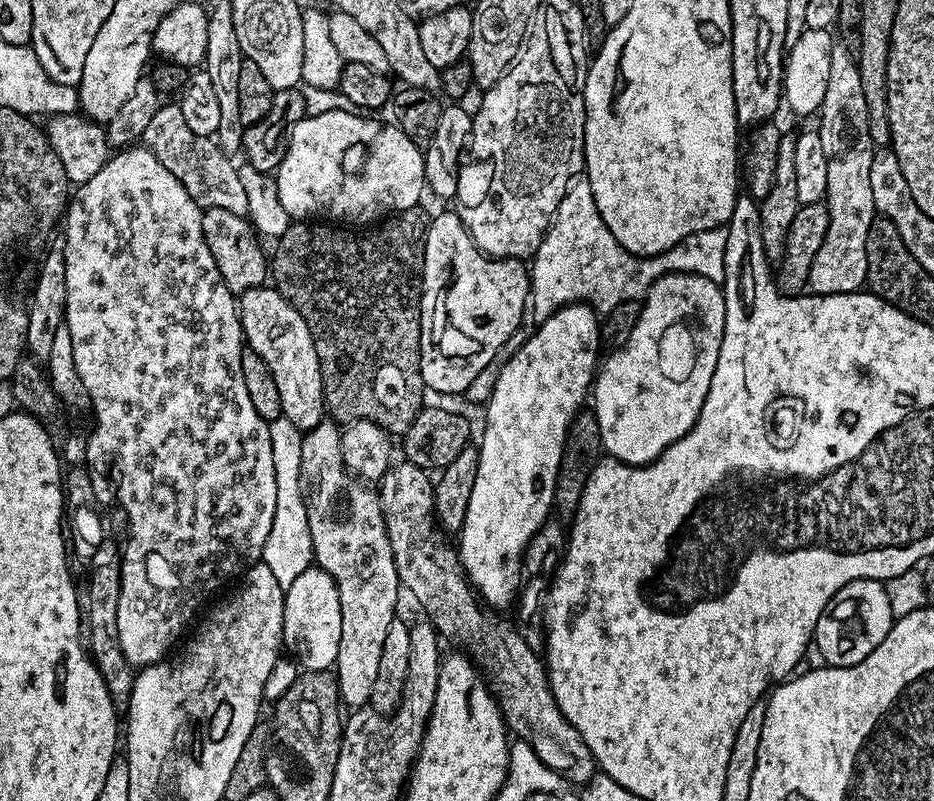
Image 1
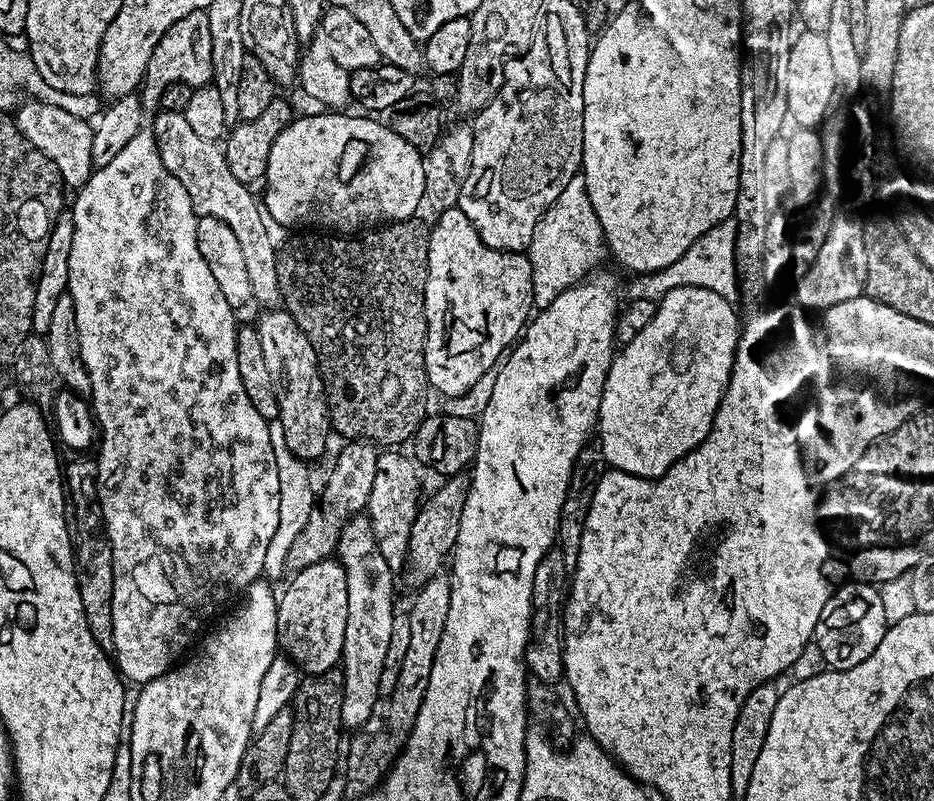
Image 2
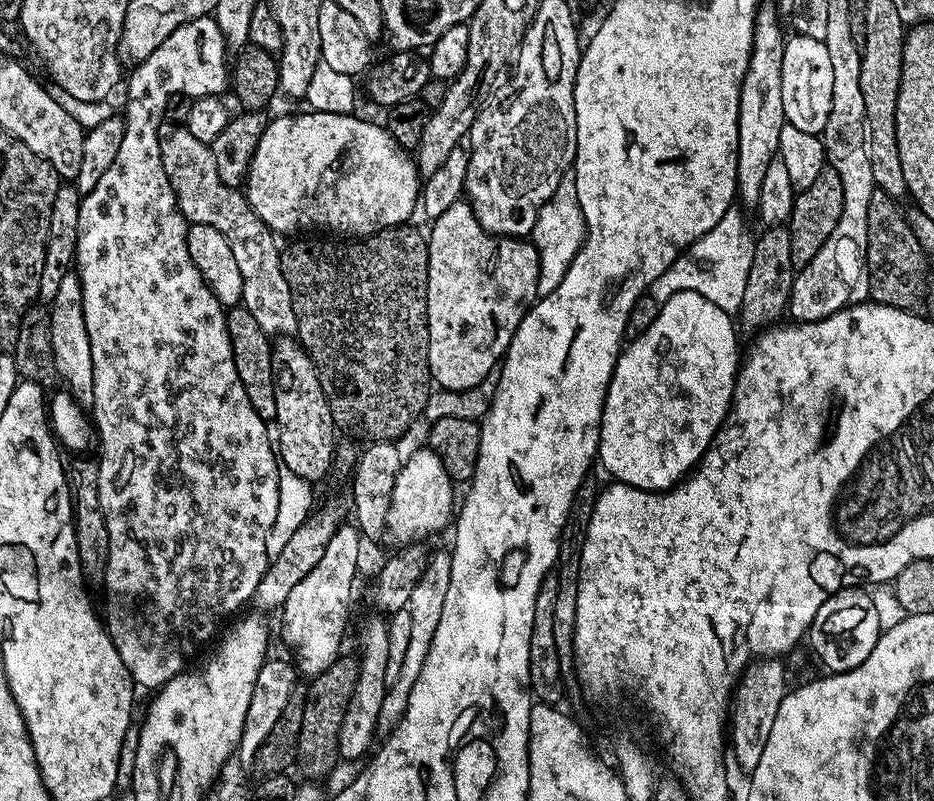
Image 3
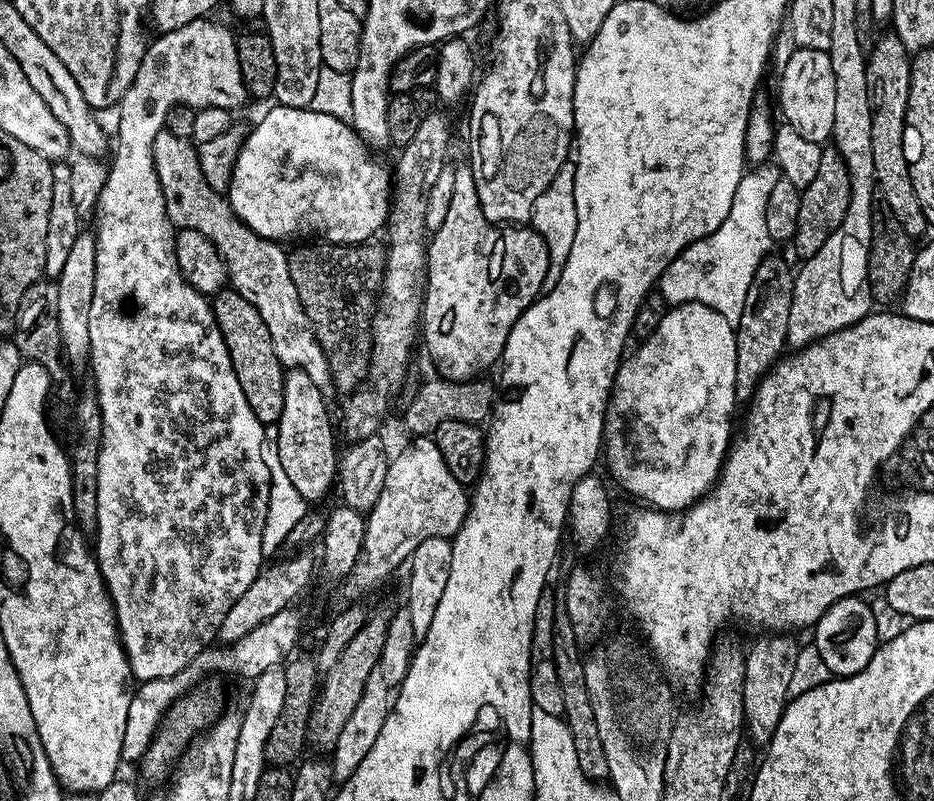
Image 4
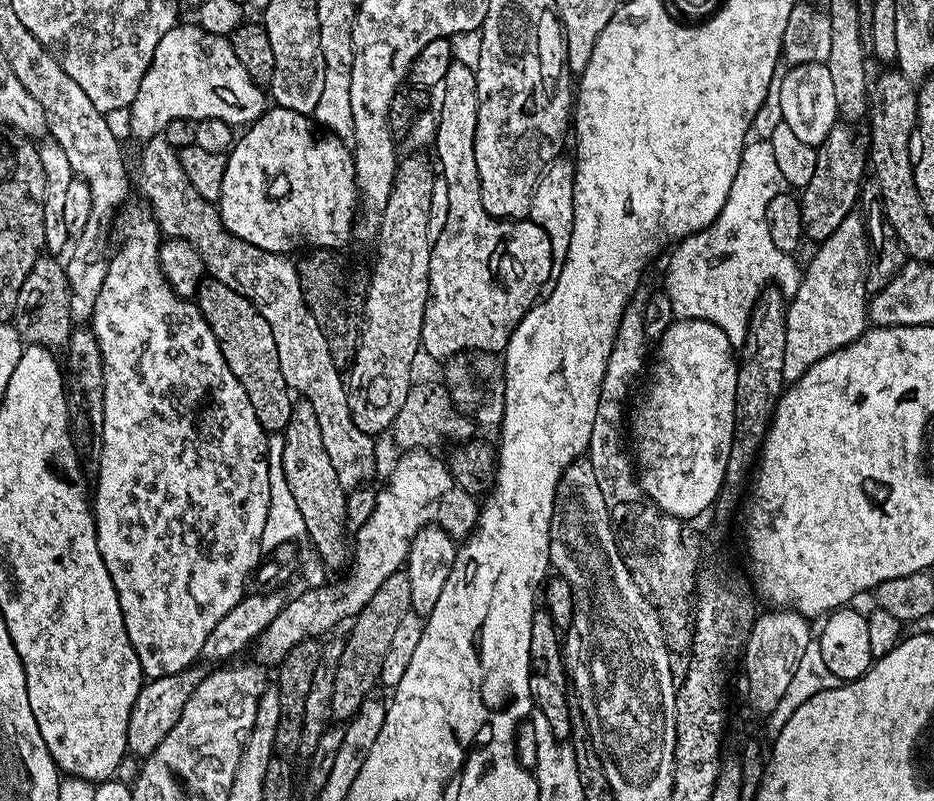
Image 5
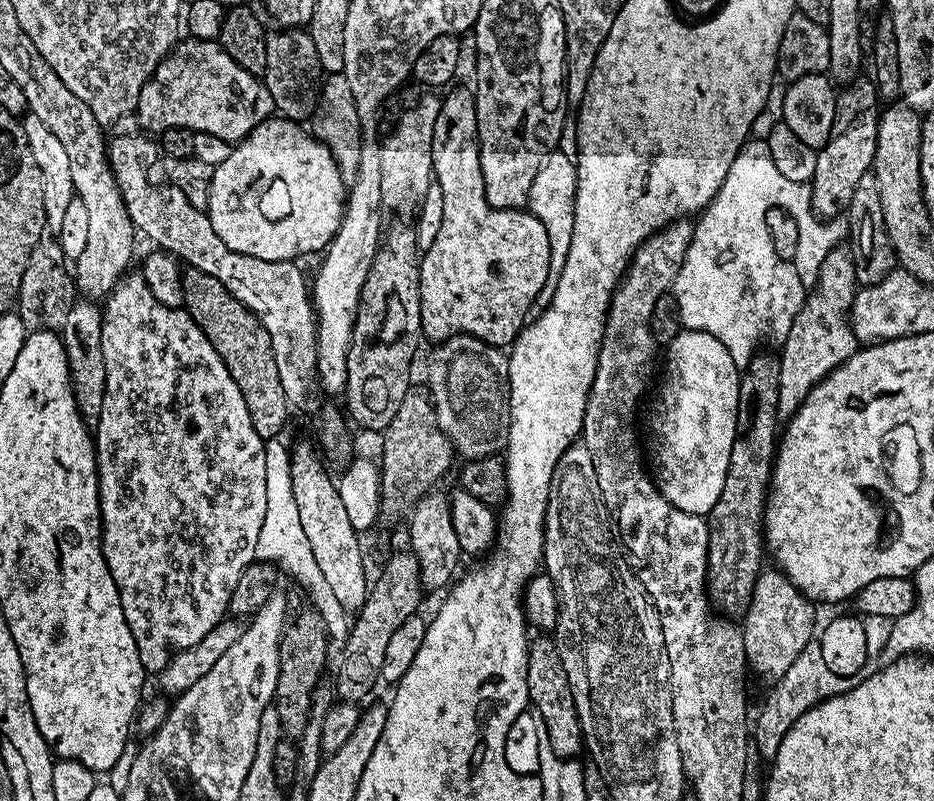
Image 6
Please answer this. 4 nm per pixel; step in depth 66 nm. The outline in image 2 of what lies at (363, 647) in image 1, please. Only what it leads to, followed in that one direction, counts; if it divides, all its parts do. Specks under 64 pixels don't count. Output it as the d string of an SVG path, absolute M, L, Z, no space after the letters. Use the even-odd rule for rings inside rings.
M357 514L340 531L335 555L346 574L346 594L349 606L346 615L345 644L342 657L344 697L340 722L345 729L362 727L374 714L374 706L382 698L382 666L386 666L386 650L390 646L392 629L392 578L394 572L379 553L378 542L371 530L367 515Z

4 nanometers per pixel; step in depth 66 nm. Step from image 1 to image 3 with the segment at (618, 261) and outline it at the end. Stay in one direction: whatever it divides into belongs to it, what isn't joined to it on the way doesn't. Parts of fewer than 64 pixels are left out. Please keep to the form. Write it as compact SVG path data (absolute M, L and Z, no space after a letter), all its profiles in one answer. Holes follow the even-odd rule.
M569 174L562 178L562 182L558 182L555 196L540 207L540 213L530 233L530 239L540 255L538 286L536 287L540 296L550 294L554 286L562 282L573 258L580 253L580 248L584 245L585 231L584 216L580 212L580 203L576 197L576 177ZM739 207L729 208L727 214L702 238L698 238L652 283L650 294L658 301L666 301L679 292L700 292L702 298L710 298L714 306L729 314L739 313L742 298L746 294L746 282L750 274L750 262L754 258L756 240L744 225Z

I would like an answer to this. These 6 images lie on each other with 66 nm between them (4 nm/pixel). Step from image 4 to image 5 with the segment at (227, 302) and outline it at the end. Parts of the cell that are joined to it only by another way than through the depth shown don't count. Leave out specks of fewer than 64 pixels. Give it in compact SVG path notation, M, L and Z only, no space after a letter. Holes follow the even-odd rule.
M211 278L197 287L194 303L202 318L206 318L218 342L218 350L222 350L222 358L226 358L226 366L230 366L230 374L234 374L242 390L246 390L246 398L250 398L250 406L254 406L254 418L258 418L265 433L283 433L290 422L294 396L286 378L282 378L282 366L278 366L278 346L274 346L270 322L266 322L260 311L238 294L238 290L230 290L230 286Z

